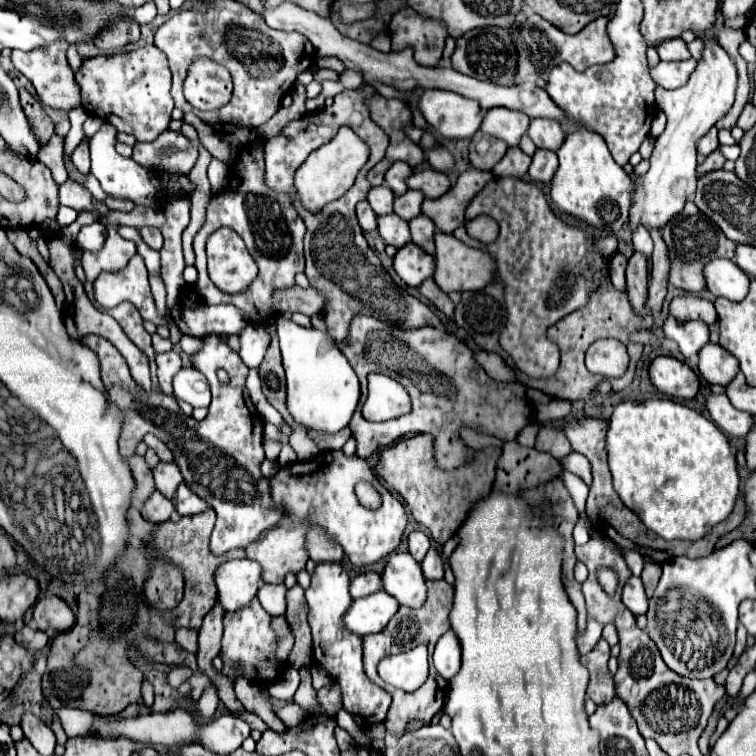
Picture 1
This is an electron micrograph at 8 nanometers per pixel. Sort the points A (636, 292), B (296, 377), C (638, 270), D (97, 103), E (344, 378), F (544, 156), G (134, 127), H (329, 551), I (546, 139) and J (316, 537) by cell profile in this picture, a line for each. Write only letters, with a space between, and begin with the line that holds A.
A C
B E
D G
F
H J
I

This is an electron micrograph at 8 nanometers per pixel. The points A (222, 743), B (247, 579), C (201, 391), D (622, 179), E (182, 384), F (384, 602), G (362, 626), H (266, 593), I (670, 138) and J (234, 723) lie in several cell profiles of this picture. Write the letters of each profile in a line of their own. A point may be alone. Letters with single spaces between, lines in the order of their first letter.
A J
B
C E
D
F G
H
I

